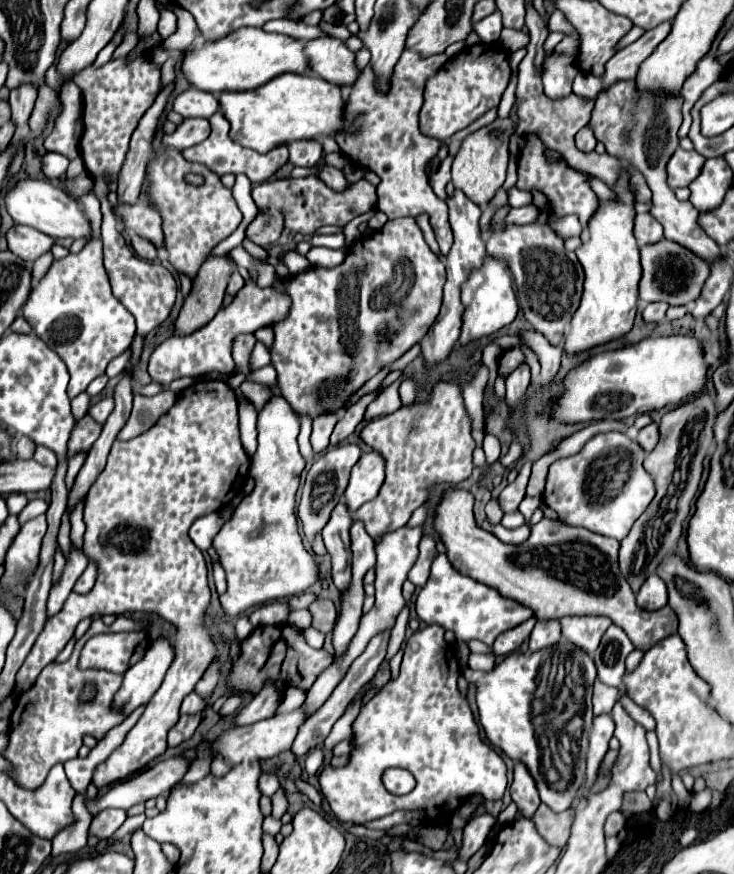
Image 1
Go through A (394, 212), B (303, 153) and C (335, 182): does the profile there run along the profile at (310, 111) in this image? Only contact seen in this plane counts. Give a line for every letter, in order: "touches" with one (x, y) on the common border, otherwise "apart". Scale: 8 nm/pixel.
A: touches (350, 120)
B: touches (304, 139)
C: apart

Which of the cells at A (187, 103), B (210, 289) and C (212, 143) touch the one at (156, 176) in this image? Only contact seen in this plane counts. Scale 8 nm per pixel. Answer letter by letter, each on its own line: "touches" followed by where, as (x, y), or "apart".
A: apart
B: touches (200, 267)
C: touches (200, 164)

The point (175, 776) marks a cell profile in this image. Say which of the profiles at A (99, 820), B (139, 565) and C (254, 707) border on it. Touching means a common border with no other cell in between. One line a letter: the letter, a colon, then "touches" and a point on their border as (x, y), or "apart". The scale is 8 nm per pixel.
A: touches (110, 807)
B: touches (128, 777)
C: apart

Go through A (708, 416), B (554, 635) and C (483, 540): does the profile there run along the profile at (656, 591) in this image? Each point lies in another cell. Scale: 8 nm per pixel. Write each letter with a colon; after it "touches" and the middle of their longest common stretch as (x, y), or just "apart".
A: touches (642, 584)
B: apart
C: touches (646, 609)

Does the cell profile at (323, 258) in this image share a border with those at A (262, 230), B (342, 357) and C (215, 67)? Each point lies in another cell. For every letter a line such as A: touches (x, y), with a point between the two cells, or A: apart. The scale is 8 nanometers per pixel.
A: apart
B: touches (332, 266)
C: apart

